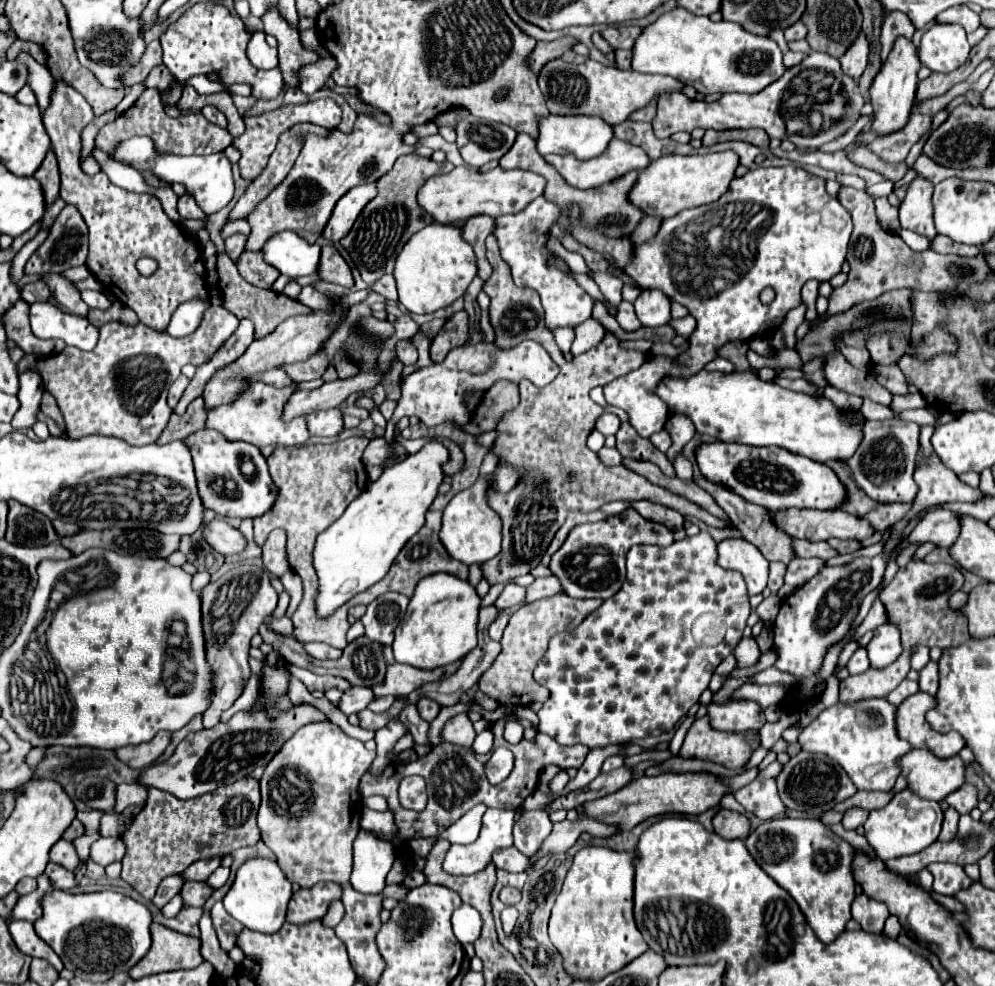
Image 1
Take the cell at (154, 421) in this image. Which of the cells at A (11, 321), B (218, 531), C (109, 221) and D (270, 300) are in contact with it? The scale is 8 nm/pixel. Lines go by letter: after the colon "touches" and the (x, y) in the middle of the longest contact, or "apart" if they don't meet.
A: touches (45, 354)
B: apart
C: touches (151, 327)
D: touches (231, 311)

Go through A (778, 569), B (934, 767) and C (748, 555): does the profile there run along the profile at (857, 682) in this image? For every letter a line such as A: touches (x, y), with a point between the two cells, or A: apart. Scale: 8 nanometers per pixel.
A: apart
B: apart
C: apart

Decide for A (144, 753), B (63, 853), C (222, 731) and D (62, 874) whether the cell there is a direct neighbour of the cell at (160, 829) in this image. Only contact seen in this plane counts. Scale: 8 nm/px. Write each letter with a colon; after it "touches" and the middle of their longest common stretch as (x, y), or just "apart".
A: apart
B: apart
C: touches (178, 797)
D: apart

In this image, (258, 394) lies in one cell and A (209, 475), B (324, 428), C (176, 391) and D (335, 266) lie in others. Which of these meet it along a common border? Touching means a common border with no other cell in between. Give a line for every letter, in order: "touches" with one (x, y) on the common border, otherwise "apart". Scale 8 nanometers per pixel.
A: touches (232, 440)
B: touches (306, 427)
C: apart
D: apart

